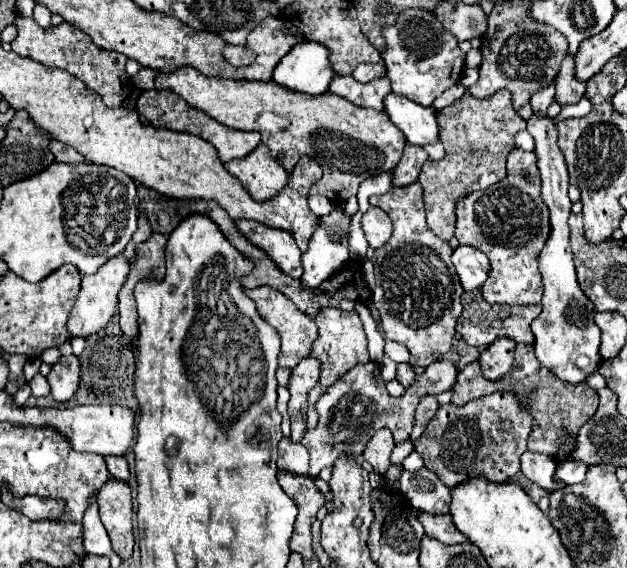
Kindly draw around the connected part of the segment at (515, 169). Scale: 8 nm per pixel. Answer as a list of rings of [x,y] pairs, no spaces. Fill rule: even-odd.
[[[514,148],[508,154],[508,176],[502,182],[486,190],[470,192],[456,202],[456,238],[460,244],[484,252],[492,266],[488,280],[480,288],[488,304],[540,304],[542,274],[538,254],[550,236],[550,218],[540,196],[540,170],[536,162],[536,152]],[[524,172],[530,172],[532,182],[522,178]]]

